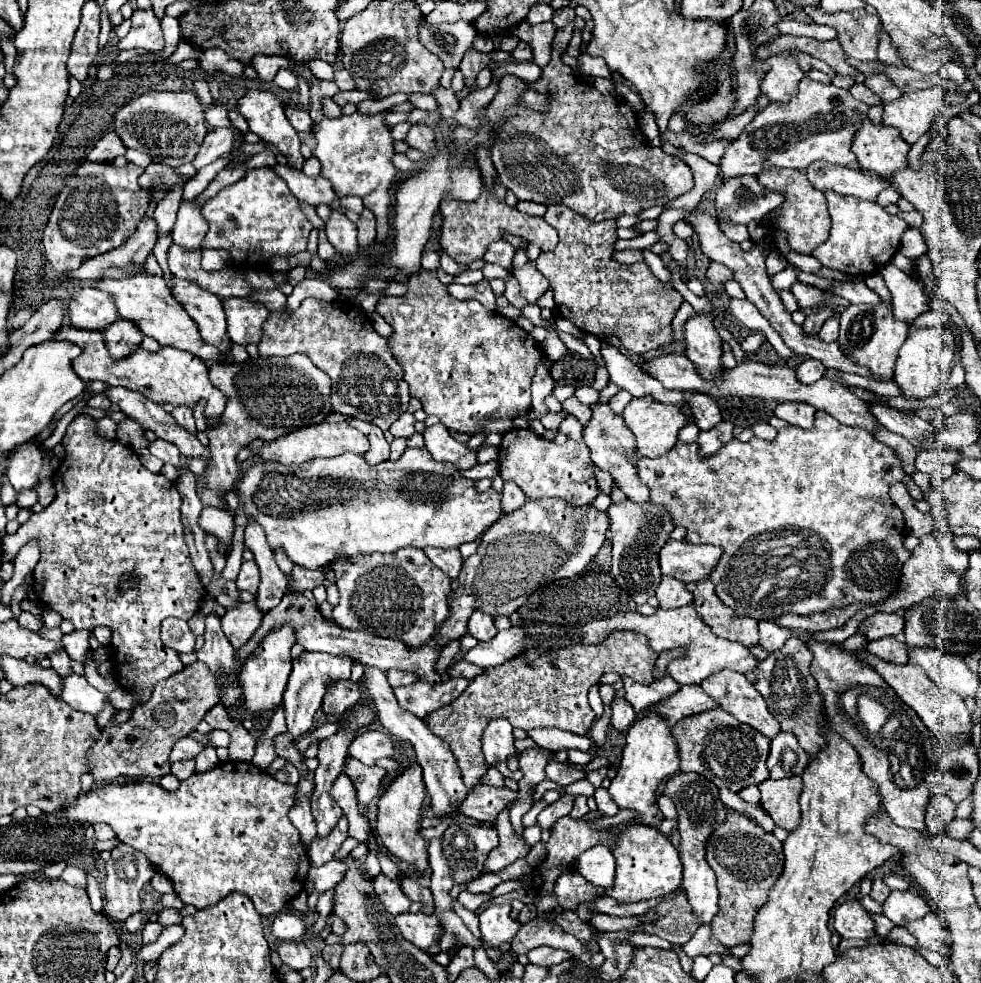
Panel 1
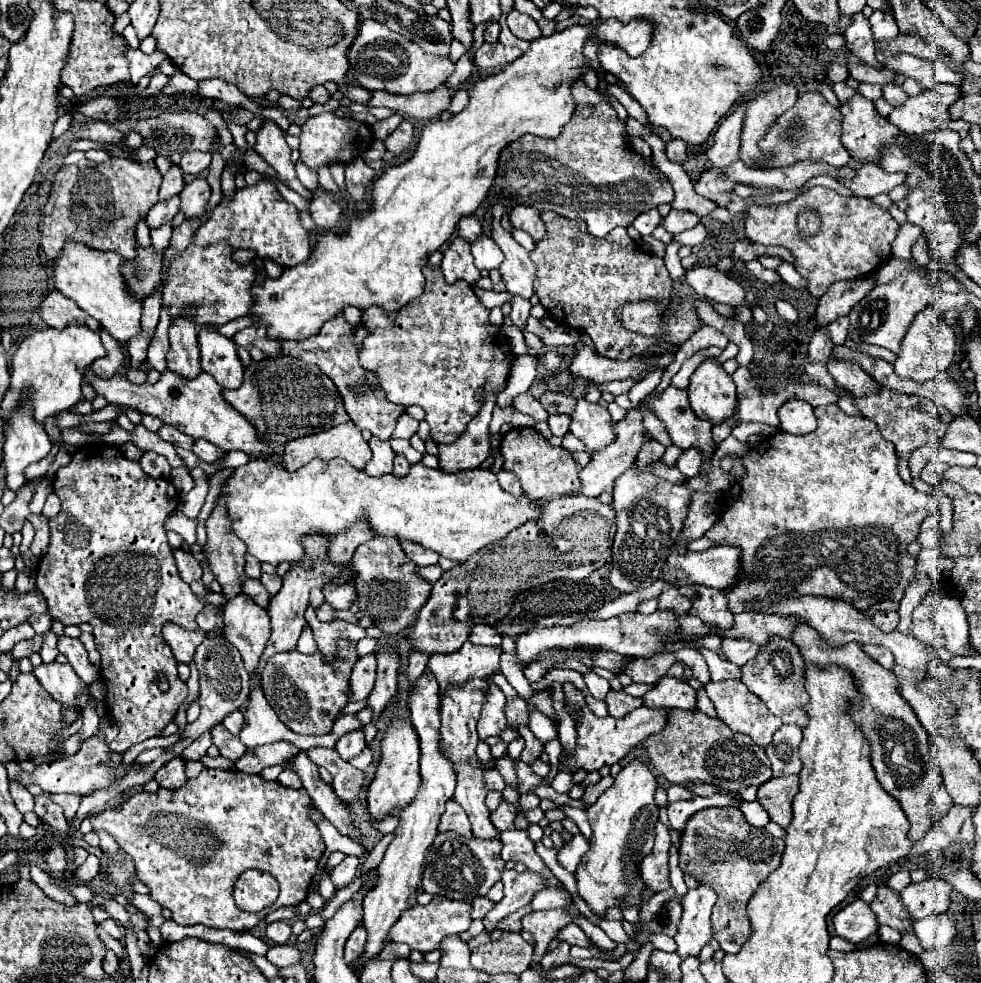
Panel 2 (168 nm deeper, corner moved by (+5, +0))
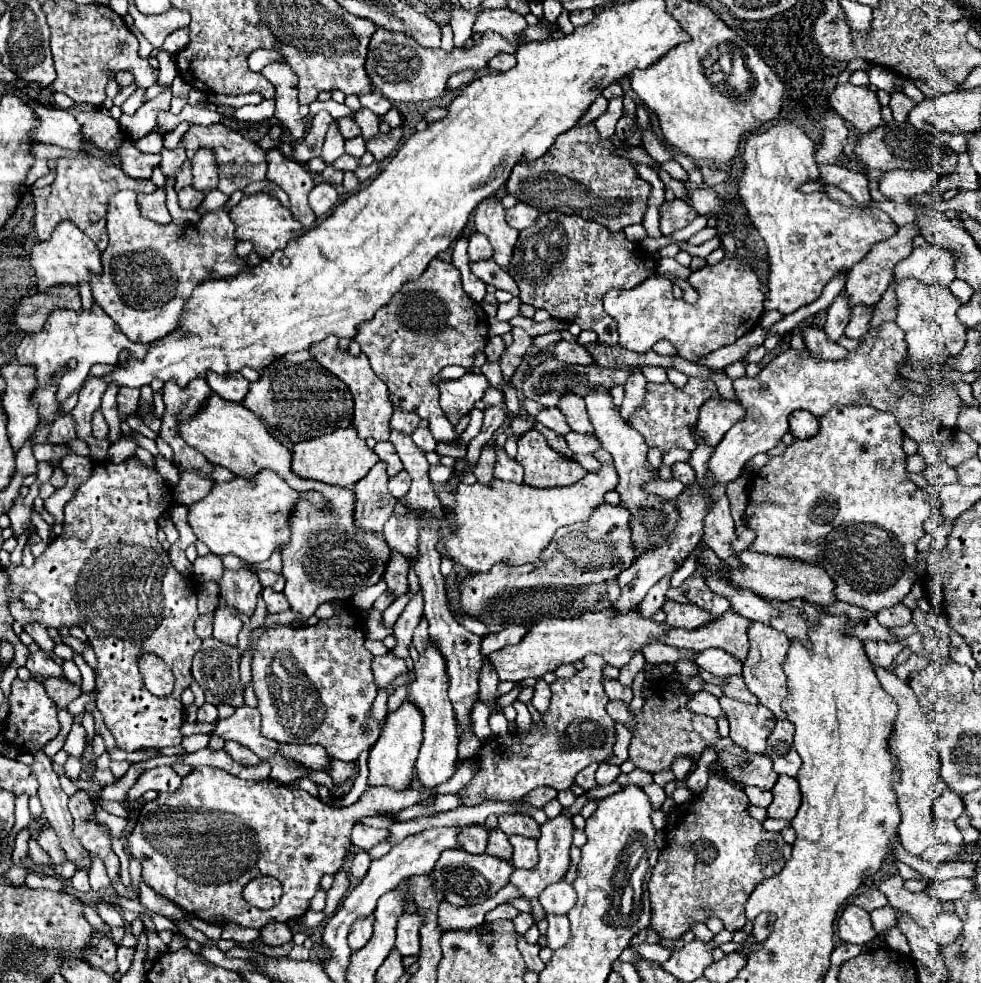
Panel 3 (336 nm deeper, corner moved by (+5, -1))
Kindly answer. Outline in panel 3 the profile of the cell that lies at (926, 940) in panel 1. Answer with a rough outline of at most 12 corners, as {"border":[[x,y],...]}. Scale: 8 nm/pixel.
{"border":[[942,912],[928,936],[940,946],[956,942],[962,920],[954,912]]}

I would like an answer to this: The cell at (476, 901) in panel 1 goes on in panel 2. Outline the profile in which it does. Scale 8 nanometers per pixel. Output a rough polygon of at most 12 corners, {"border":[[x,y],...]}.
{"border":[[478,897],[470,903],[470,917],[482,919],[494,901]]}

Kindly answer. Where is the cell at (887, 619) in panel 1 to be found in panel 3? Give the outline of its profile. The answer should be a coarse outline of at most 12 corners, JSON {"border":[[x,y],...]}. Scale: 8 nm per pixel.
{"border":[[902,602],[882,608],[876,620],[886,626],[904,626],[912,620],[912,610]]}

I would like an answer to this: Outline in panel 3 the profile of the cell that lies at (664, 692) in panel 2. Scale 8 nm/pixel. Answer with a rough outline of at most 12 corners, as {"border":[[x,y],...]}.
{"border":[[694,694],[688,708],[696,714],[726,718],[716,696]]}

